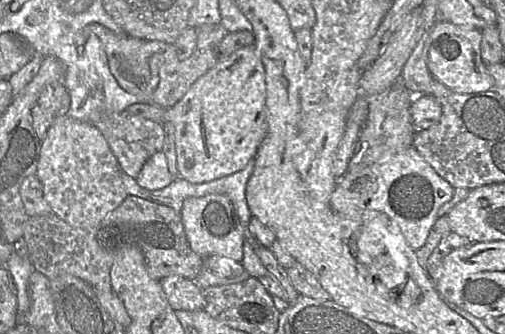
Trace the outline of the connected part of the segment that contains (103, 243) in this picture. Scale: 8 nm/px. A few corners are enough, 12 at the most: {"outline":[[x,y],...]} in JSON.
{"outline":[[129,195],[92,229],[27,215],[20,245],[48,280],[111,292],[135,246],[155,279],[193,280],[204,257],[180,212]]}

